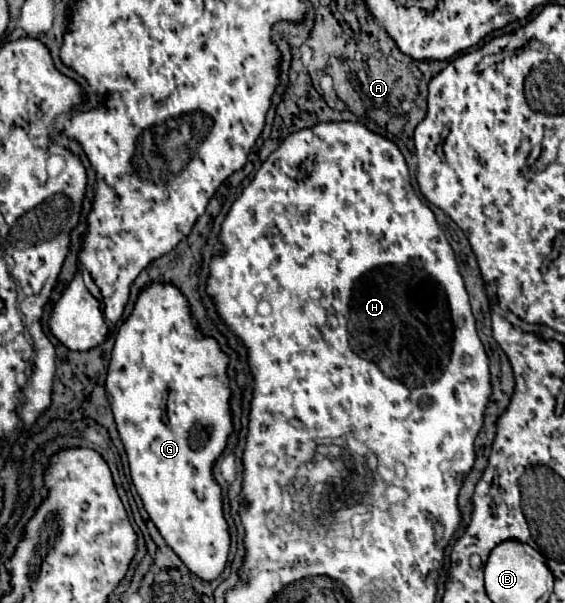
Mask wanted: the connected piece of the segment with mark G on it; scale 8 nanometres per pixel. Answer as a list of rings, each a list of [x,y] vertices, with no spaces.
[[[150,283],[140,289],[132,313],[118,329],[106,375],[112,413],[128,453],[132,483],[142,497],[144,509],[164,541],[202,581],[218,579],[228,565],[230,553],[230,529],[222,513],[222,489],[212,473],[234,429],[228,363],[230,357],[214,337],[198,337],[190,301],[180,287],[174,283]]]

